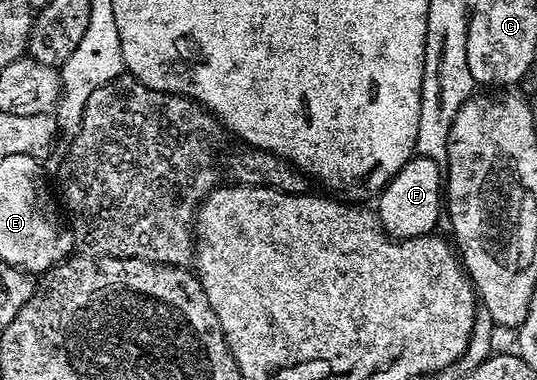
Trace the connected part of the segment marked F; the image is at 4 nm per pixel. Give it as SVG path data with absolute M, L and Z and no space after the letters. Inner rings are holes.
M418 154L411 157L377 197L377 215L387 235L396 240L430 236L445 212L445 172L440 161Z

